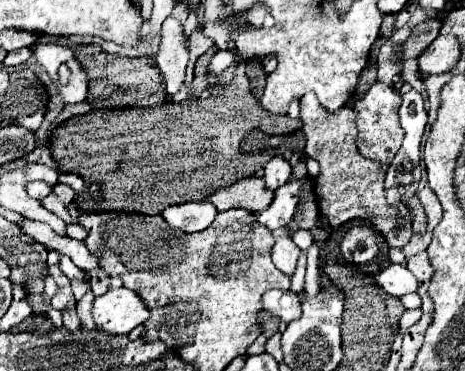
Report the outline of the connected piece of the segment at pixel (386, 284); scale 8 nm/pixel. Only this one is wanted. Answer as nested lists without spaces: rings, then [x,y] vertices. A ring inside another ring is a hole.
[[[389,264],[389,266],[383,268],[379,274],[375,274],[373,280],[375,280],[375,284],[381,286],[389,296],[395,296],[395,298],[417,290],[417,280],[415,280],[415,276],[407,270],[405,264]]]

